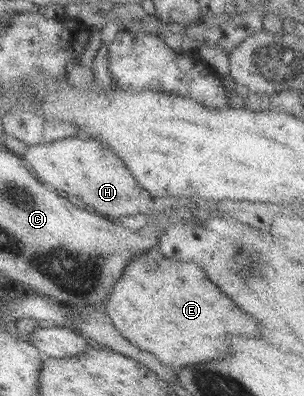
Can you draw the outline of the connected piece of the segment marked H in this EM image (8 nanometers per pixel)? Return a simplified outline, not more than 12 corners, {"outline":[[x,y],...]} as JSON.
{"outline":[[80,136],[23,148],[29,172],[106,218],[153,197],[115,153]]}

